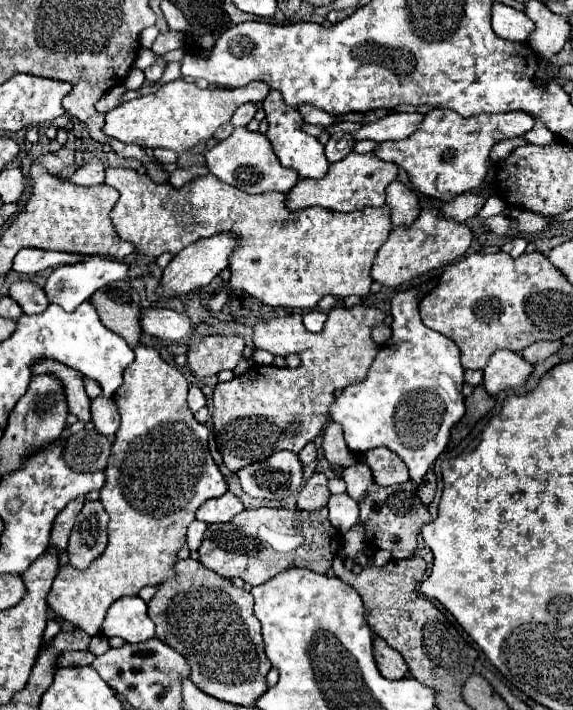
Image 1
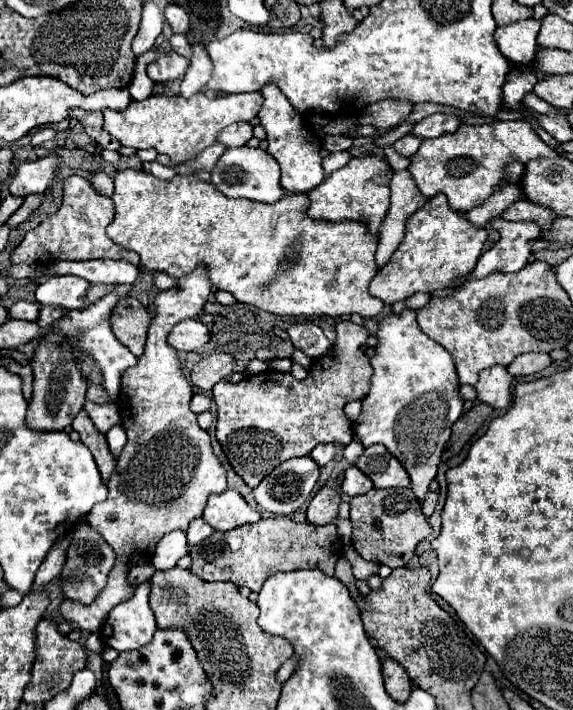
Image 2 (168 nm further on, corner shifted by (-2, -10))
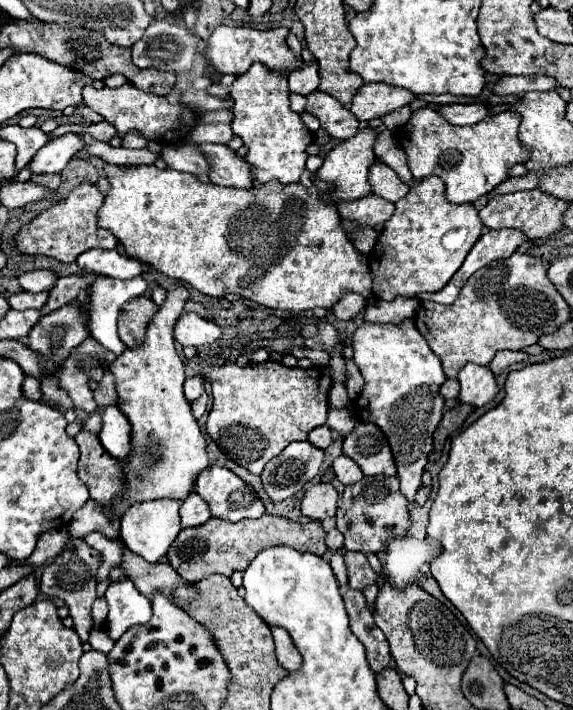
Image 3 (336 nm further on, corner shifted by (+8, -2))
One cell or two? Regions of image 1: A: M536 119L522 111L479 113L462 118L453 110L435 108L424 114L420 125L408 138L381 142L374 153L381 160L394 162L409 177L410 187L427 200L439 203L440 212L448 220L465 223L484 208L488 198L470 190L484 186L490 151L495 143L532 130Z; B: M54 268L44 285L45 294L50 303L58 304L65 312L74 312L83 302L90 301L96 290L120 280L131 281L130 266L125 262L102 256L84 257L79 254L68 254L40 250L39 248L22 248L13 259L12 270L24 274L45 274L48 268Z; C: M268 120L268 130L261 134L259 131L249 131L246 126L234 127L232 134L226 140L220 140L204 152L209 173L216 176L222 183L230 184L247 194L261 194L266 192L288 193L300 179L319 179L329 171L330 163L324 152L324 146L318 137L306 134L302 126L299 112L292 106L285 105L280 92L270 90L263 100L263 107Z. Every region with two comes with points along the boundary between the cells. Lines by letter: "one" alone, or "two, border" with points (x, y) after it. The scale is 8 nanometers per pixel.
A: two, border (469, 192), (464, 191), (449, 201), (439, 203)
B: two, border (85, 258), (74, 263), (60, 264), (55, 267)
C: two, border (264, 134), (279, 161), (286, 167), (293, 169), (300, 178)

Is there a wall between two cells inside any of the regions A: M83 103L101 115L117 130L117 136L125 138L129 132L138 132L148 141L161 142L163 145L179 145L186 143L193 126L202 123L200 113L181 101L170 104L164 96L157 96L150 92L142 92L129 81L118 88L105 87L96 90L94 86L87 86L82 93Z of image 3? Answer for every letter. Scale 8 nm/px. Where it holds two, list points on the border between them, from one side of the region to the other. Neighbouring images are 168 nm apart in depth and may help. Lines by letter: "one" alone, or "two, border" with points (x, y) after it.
A: one

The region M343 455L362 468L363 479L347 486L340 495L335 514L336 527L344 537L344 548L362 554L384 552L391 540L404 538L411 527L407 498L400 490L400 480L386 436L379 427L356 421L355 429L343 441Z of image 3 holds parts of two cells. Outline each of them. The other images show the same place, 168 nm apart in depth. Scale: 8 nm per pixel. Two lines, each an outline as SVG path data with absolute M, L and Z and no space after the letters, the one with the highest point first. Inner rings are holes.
M356 421L355 429L343 441L343 455L362 468L364 476L397 477L397 468L386 436L379 427Z
M364 476L347 486L340 495L335 514L336 527L344 537L344 548L362 554L384 552L391 540L404 538L411 527L411 516L405 495L400 490L398 477Z

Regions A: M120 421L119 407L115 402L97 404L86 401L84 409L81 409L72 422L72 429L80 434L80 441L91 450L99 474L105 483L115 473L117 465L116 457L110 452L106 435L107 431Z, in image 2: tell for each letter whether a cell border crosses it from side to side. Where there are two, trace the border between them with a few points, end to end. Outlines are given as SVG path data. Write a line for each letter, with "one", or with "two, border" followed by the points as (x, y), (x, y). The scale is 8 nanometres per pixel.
A: two, border (84, 408), (92, 423), (105, 435)

